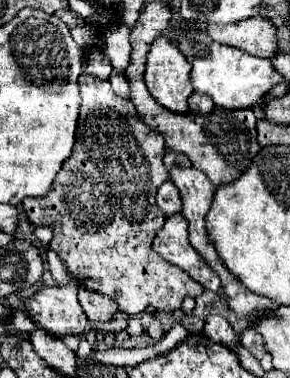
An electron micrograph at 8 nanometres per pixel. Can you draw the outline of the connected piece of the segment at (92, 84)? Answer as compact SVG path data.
M82 74L78 86L82 106L72 156L54 178L48 196L26 200L26 216L34 226L52 228L54 238L50 248L60 256L66 270L72 274L72 278L76 278L80 288L116 298L120 310L128 316L138 316L150 306L158 312L170 314L182 306L186 296L196 298L204 292L204 288L178 266L166 262L152 248L154 234L166 220L164 212L156 204L158 186L170 180L170 174L162 164L162 156L166 154L164 138L160 132L148 128L140 120L136 108L128 100L114 94L108 80L100 80L94 74Z

